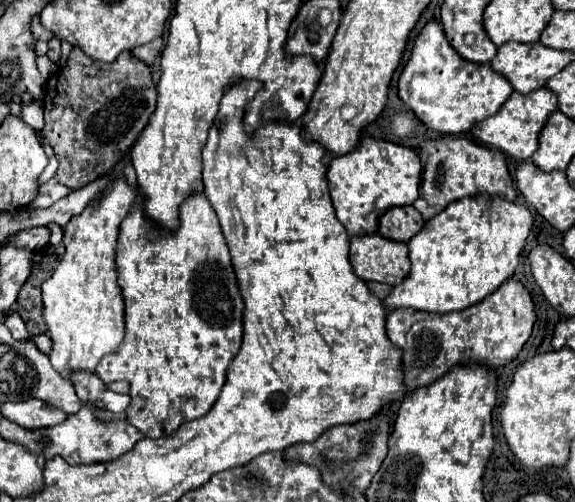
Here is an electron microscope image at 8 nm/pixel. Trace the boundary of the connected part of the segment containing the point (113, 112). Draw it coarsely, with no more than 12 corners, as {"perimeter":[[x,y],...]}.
{"perimeter":[[74,47],[40,135],[74,191],[110,173],[156,109],[146,63]]}

